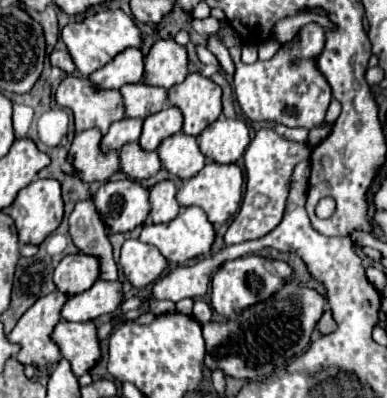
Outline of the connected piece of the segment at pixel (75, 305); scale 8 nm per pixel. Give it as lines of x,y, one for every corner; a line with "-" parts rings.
98,280
90,290
70,296
62,308
62,318
70,322
94,320
102,314
114,314
122,304
120,280

